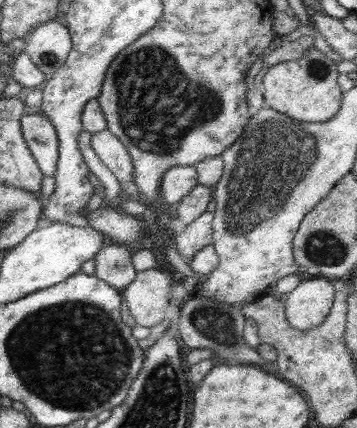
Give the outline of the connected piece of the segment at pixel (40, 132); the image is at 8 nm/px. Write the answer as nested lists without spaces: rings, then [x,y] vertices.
[[[24,114],[20,119],[23,138],[40,170],[46,176],[56,174],[59,140],[54,125],[44,114]]]

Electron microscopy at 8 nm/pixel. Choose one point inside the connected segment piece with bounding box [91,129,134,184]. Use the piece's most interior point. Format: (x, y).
(111, 151)

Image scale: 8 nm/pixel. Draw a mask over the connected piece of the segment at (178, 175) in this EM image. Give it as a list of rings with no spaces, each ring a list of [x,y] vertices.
[[[194,165],[175,166],[164,172],[164,178],[160,184],[160,195],[164,202],[174,204],[196,185],[198,185],[198,171]]]

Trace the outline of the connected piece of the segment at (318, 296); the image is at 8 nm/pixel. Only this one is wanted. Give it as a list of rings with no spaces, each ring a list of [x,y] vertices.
[[[331,279],[302,280],[286,298],[285,318],[292,329],[313,330],[331,312],[334,296]]]

